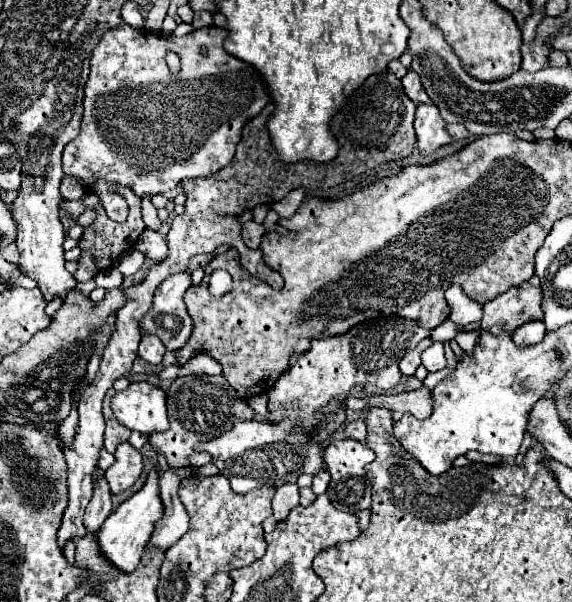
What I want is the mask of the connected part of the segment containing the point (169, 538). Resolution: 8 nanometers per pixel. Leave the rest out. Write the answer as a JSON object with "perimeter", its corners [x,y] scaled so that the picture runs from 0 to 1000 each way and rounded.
{"perimeter":[[[301,781],[280,784],[280,824],[287,837],[287,857],[273,867],[262,904],[283,914],[297,910],[329,884],[329,854],[311,827],[311,804],[315,794]]]}

